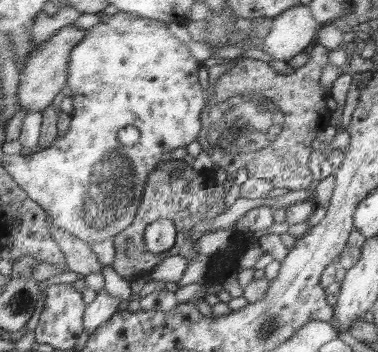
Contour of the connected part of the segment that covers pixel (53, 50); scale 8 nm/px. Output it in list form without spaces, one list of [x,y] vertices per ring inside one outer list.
[[[74,24],[63,26],[53,37],[38,45],[30,53],[18,91],[19,109],[27,109],[28,113],[33,113],[34,111],[42,112],[51,106],[53,99],[69,82],[70,51],[82,41],[85,34],[85,29]]]

